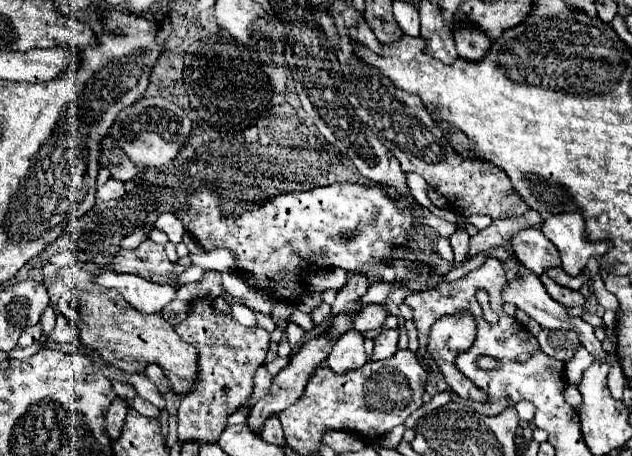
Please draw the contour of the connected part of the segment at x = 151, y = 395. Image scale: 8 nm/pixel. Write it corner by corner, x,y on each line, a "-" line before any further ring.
130,375
130,385
138,391
138,395
140,395
142,399
150,401
150,403
156,405
158,409
166,409
166,401
164,401
164,397
160,395
158,387
156,387
150,379
140,377
140,375

